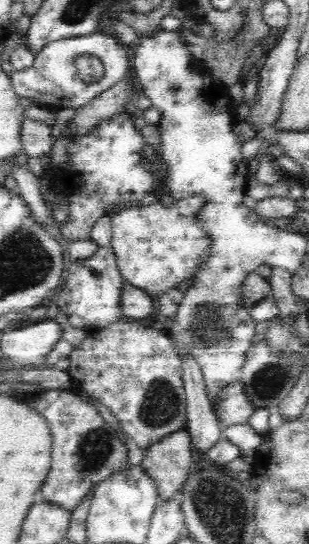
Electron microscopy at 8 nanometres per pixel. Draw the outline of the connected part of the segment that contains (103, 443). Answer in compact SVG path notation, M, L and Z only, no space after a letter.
M45 390L36 397L24 395L22 401L46 420L52 435L52 463L38 492L44 502L72 512L98 484L130 468L129 451L118 433L103 421L95 406L76 394Z

